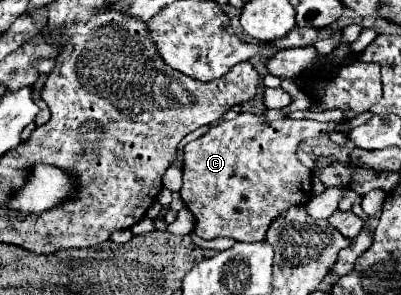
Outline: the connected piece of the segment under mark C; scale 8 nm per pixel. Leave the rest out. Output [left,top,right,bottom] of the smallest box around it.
[181,113,329,243]

